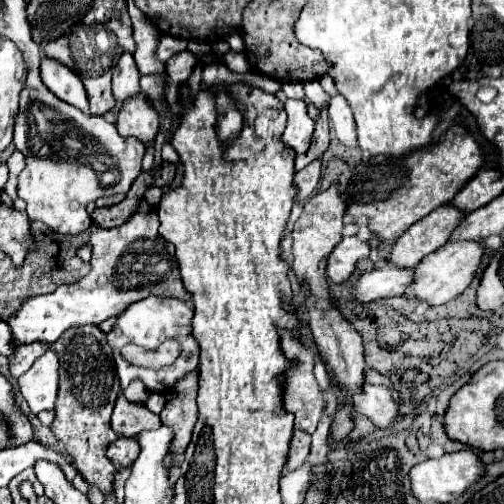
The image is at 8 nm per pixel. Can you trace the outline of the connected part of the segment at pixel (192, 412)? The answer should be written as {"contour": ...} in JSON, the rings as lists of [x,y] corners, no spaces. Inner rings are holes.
{"contour":[[[198,369],[190,371],[188,377],[182,377],[178,385],[174,387],[174,399],[166,403],[164,411],[160,413],[160,419],[164,425],[174,427],[176,437],[172,441],[172,455],[180,457],[190,443],[194,421],[198,419],[198,405],[196,405],[196,395],[198,395]]]}

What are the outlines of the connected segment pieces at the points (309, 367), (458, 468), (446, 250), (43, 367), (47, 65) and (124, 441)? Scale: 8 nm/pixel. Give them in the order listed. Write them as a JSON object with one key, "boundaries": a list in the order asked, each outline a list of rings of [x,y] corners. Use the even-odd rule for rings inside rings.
{"boundaries":[[[[284,331],[284,333],[278,333],[280,335],[280,349],[284,353],[284,357],[288,359],[288,365],[286,365],[286,373],[282,375],[282,403],[284,403],[284,409],[288,413],[294,413],[296,417],[296,429],[300,431],[306,431],[306,433],[314,433],[320,417],[322,417],[322,411],[324,411],[324,399],[322,399],[322,393],[320,393],[320,387],[318,387],[318,381],[314,377],[314,365],[316,365],[316,359],[314,359],[314,353],[310,349],[306,349],[290,331]]],[[[462,449],[462,451],[446,453],[440,459],[428,459],[428,461],[414,465],[414,469],[410,469],[410,485],[412,485],[410,491],[422,503],[428,503],[428,501],[448,503],[448,501],[454,501],[456,497],[460,497],[476,479],[480,479],[482,471],[484,471],[484,467],[480,465],[480,459],[476,457],[474,451]]],[[[458,241],[458,243],[446,243],[446,245],[438,247],[434,253],[426,255],[414,267],[414,277],[408,285],[408,295],[412,299],[428,303],[430,307],[448,303],[450,299],[458,297],[470,285],[474,273],[480,267],[480,259],[482,259],[484,251],[486,249],[482,247],[482,243],[476,243],[476,241]]],[[[46,351],[36,363],[18,379],[20,393],[28,401],[32,413],[54,409],[58,393],[58,357],[54,351]]],[[[42,57],[40,65],[40,77],[44,85],[62,101],[78,107],[80,111],[88,111],[88,101],[86,101],[86,89],[76,73],[72,69],[66,69],[60,61],[54,61],[50,57]]],[[[118,437],[118,441],[114,441],[106,447],[106,455],[122,467],[130,467],[132,461],[138,457],[138,453],[140,453],[138,441],[128,439],[128,437]]]]}

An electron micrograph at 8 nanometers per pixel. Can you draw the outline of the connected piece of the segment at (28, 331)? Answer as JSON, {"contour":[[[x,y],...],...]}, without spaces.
{"contour":[[[146,199],[140,201],[132,217],[120,227],[102,229],[92,225],[88,241],[92,245],[92,271],[76,283],[60,285],[50,295],[26,299],[6,321],[12,331],[12,345],[18,347],[34,341],[54,343],[66,329],[78,325],[100,325],[108,317],[120,315],[130,303],[148,295],[188,301],[190,293],[182,285],[178,261],[174,257],[174,245],[160,237],[158,225],[158,213],[152,205],[148,205]]]}

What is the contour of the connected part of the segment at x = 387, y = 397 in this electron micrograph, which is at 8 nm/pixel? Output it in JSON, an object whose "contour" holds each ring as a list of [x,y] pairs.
{"contour":[[[366,369],[362,393],[354,395],[354,411],[368,415],[376,427],[386,429],[398,417],[398,391],[388,377]]]}

